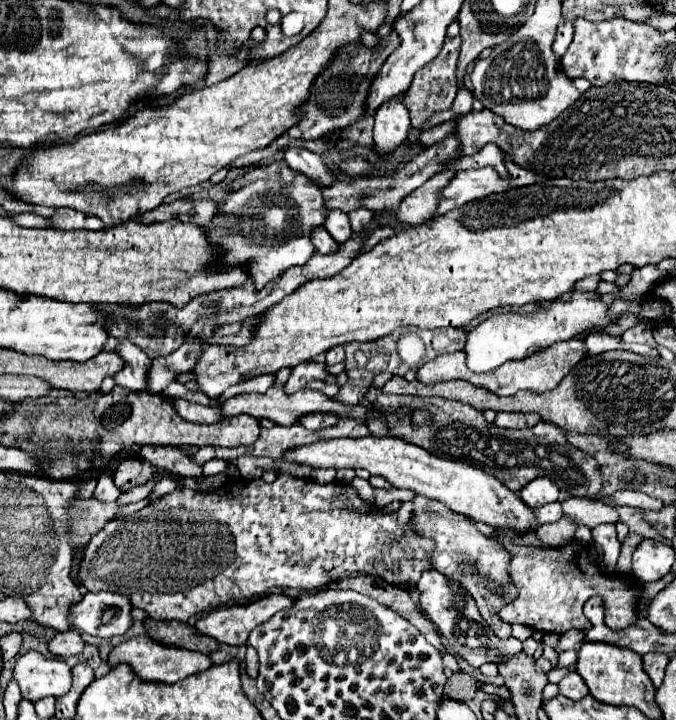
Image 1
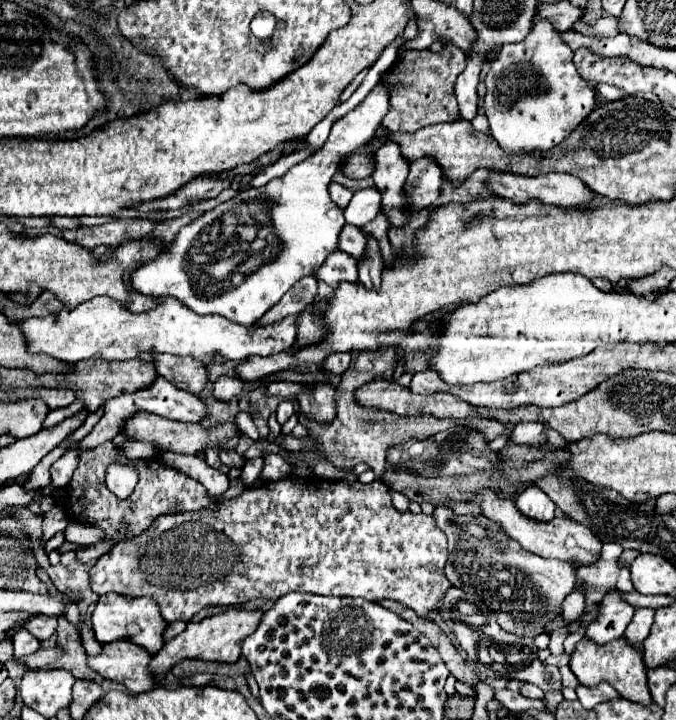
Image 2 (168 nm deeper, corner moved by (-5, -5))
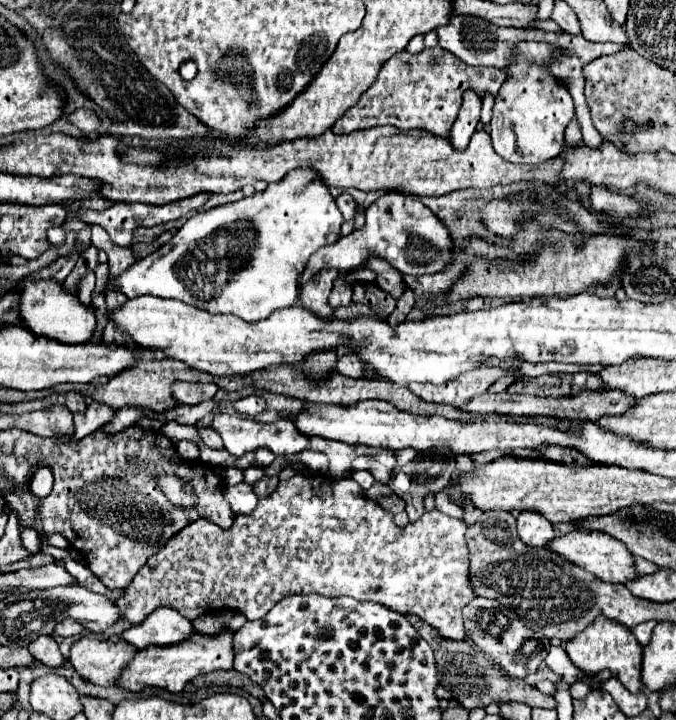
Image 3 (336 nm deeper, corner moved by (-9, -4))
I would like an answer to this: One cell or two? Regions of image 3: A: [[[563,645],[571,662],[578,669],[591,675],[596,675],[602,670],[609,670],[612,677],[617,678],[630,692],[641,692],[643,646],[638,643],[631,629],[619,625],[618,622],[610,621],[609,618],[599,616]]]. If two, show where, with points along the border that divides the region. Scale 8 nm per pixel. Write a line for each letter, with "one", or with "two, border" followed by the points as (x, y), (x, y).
A: one

